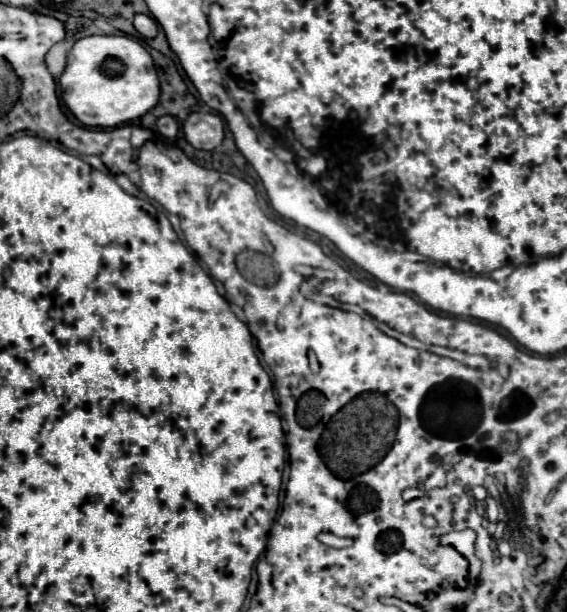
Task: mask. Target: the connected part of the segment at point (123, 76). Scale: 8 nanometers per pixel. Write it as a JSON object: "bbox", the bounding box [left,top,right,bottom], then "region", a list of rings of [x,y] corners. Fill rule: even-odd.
{"bbox":[59,35,159,127],"region":[[[91,35],[75,41],[59,87],[63,103],[85,127],[117,127],[139,119],[159,101],[159,79],[151,55],[125,35]]]}

